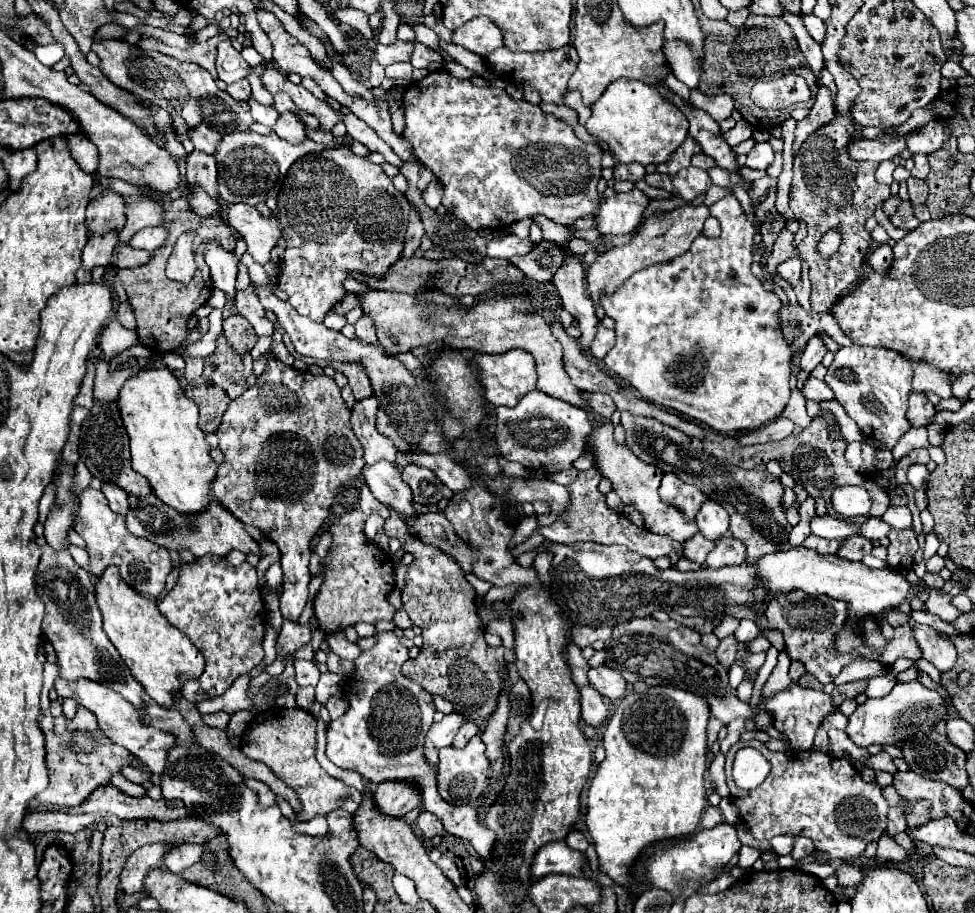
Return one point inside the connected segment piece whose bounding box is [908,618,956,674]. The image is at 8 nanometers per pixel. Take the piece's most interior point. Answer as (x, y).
(940, 651)

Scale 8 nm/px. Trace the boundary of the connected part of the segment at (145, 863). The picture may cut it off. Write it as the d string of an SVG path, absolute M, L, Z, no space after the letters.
M160 842L160 844L148 844L148 846L132 852L132 856L126 860L126 866L120 876L120 890L126 894L140 892L148 872L162 868L164 858L172 848L174 848L172 842Z

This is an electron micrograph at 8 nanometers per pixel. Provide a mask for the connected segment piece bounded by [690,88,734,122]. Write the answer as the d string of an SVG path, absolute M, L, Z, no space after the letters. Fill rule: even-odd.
M694 88L694 90L690 90L690 102L692 102L694 108L700 108L700 110L708 112L716 122L726 120L734 110L734 100L732 100L730 94L706 96L706 94L702 94Z

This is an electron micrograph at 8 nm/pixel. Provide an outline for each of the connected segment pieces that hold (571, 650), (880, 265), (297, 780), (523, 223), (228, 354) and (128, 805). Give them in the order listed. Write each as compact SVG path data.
M570 644L566 648L566 656L568 656L568 666L572 670L572 680L578 688L584 688L584 686L592 686L590 680L588 680L588 662L586 658L582 656L582 650L576 646L576 644Z
M882 244L878 248L872 248L870 252L870 264L874 268L874 272L880 272L880 274L888 274L892 264L894 264L894 252L888 244Z
M270 708L266 714L258 712L242 736L240 750L252 760L268 764L276 772L276 776L280 776L292 790L296 790L296 794L304 806L304 810L298 814L298 820L302 820L302 822L310 820L316 814L328 814L330 810L338 808L340 798L346 798L346 784L328 776L316 760L316 718L308 710L302 710L302 708Z
M531 218L523 219L517 223L510 226L510 232L513 232L519 238L529 237L529 229L533 220Z
M224 334L220 336L220 340L216 342L216 352L214 356L208 356L204 360L204 372L200 376L200 380L192 380L186 386L186 396L190 400L194 400L194 404L200 410L200 430L202 432L216 432L224 410L228 408L228 404L240 396L244 390L248 388L246 378L244 378L244 364L238 352L232 352L232 348L228 348L228 342L224 340Z
M112 784L96 788L96 792L92 792L80 808L72 808L72 812L108 812L122 820L180 820L192 816L178 800L152 800L150 796L132 798Z

